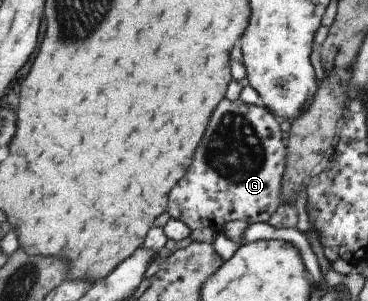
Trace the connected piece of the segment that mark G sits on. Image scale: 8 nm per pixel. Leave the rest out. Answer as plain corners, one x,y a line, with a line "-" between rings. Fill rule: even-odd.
227,98
221,99
219,105
215,107
215,111
211,113
211,119
209,119
209,123
207,123
207,131
203,133
203,139
199,141
199,147
195,149
195,155
193,155
193,161
191,161
189,169
169,190
166,211
170,217
182,221
190,230
208,227
215,233
221,232
225,223
236,219
245,221
245,223
248,223
249,227
255,222
266,222
269,216
277,209
277,206
281,204
279,203
278,195
286,157
286,149
284,147
284,142
281,140
281,132
282,131
279,130
279,120
265,106
245,104
243,101
239,100
239,98
233,101
229,101

